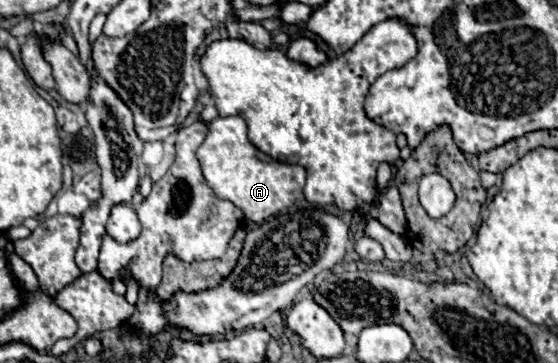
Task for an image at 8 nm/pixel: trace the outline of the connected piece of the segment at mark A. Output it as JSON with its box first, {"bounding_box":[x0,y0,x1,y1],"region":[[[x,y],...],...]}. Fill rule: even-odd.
{"bounding_box":[198,117,306,223],"region":[[[216,117],[208,123],[208,135],[198,147],[198,161],[204,177],[218,199],[232,201],[244,211],[246,221],[262,223],[278,211],[290,207],[300,195],[306,181],[306,171],[300,165],[276,163],[266,153],[260,153],[246,137],[246,121],[242,117]]]}

